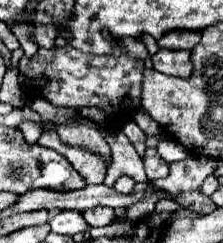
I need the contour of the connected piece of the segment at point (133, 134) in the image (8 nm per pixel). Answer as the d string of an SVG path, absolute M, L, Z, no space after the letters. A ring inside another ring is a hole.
M132 119L127 120L126 123L122 125L121 131L129 138L131 143L138 141L145 143L147 136L140 127Z

